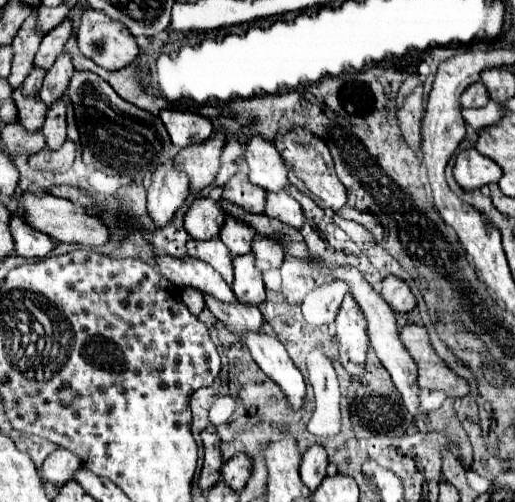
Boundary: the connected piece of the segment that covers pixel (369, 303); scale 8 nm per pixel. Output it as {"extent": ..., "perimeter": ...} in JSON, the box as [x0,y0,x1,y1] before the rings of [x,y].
{"extent":[331,265,419,415],"perimeter":[[[343,265],[343,267],[335,267],[331,269],[331,275],[337,279],[337,281],[343,281],[349,285],[349,295],[355,299],[355,303],[361,307],[363,315],[365,315],[365,321],[367,321],[367,335],[369,335],[369,341],[371,341],[371,347],[373,351],[377,353],[381,365],[389,371],[397,391],[401,393],[401,399],[405,403],[405,407],[409,409],[409,413],[417,415],[417,405],[419,405],[419,389],[417,389],[417,365],[415,361],[411,359],[411,355],[407,353],[407,349],[401,345],[399,341],[399,335],[397,335],[397,327],[395,327],[395,313],[393,309],[379,297],[379,293],[365,281],[365,277],[359,273],[359,269],[351,267],[351,265]]]}

